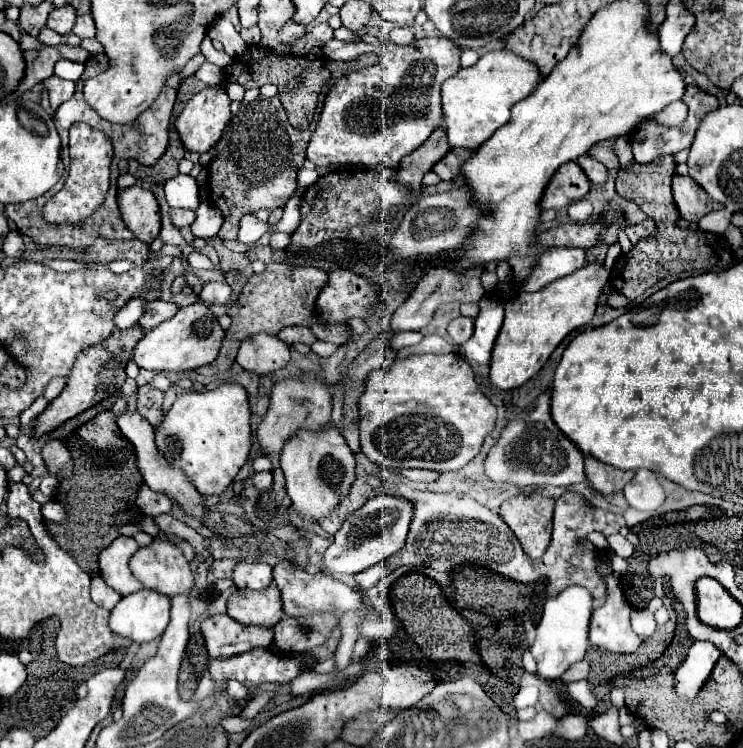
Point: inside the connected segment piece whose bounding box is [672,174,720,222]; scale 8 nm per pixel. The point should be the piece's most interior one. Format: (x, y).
(692, 203)

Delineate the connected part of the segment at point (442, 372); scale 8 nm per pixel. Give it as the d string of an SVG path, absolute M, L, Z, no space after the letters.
M410 354L406 358L398 358L390 370L374 370L364 386L364 392L360 396L360 444L362 444L362 452L366 454L366 458L370 462L374 462L380 468L392 468L392 470L404 470L404 468L426 468L426 470L436 470L436 472L450 472L450 470L460 470L462 466L466 466L470 460L474 460L474 456L480 452L486 436L494 430L496 426L496 406L490 402L490 398L486 394L482 394L482 390L476 384L474 378L474 370L470 368L470 364L460 358L458 354Z

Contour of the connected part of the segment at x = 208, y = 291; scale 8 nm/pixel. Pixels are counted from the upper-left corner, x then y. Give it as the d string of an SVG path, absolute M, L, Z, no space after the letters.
M208 282L208 284L202 288L200 300L202 300L204 304L228 304L230 296L232 296L232 288L230 288L230 284Z

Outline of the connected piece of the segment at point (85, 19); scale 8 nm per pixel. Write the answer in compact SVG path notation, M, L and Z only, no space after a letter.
M90 14L78 16L78 18L76 18L76 24L74 24L74 28L72 28L72 32L74 32L78 38L94 38L96 28L94 28L92 16L90 16Z

